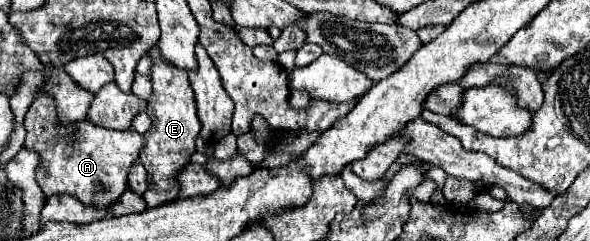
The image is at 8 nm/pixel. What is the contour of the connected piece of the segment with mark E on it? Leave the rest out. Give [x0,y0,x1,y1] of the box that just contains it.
[140,46,200,208]

